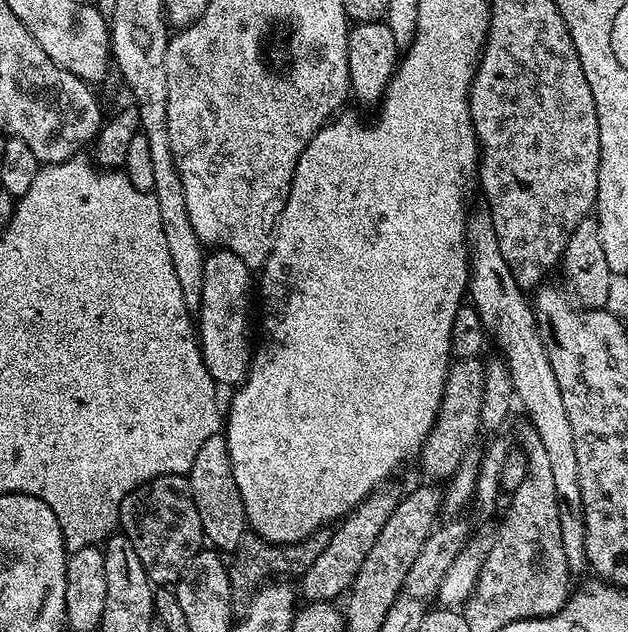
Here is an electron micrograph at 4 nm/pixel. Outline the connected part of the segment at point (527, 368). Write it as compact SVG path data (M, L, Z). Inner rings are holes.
M486 206L472 207L468 211L465 238L469 265L469 300L494 343L496 340L503 347L501 356L506 360L507 369L513 378L515 399L520 405L523 403L528 414L526 417L545 445L545 454L549 457L553 473L553 487L557 489L561 546L565 552L568 571L575 574L588 567L585 514L581 502L581 478L577 478L577 450L573 450L573 430L569 427L569 414L565 414L561 386L557 386L553 366L549 366L549 354L543 345L539 324L535 321L532 301L517 278L513 278L509 262L505 262L501 254L497 230L493 230L491 211Z

